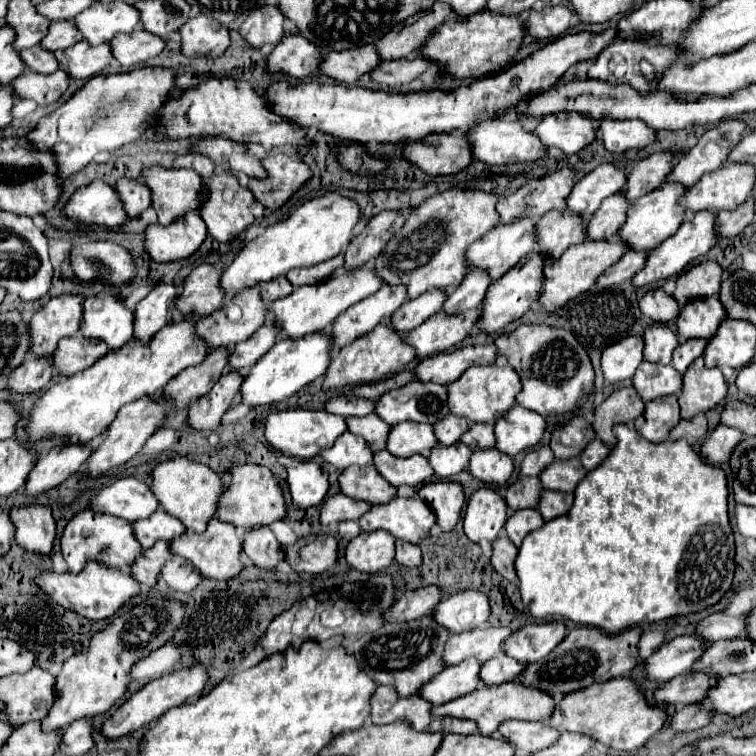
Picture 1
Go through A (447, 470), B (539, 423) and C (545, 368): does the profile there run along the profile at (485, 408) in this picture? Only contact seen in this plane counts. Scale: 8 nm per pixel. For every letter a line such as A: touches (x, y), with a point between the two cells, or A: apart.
A: apart
B: touches (504, 414)
C: touches (520, 381)

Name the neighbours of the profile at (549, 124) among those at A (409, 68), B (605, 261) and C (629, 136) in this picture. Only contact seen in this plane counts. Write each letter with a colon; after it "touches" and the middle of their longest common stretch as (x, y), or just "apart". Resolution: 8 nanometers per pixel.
A: apart
B: apart
C: touches (599, 128)

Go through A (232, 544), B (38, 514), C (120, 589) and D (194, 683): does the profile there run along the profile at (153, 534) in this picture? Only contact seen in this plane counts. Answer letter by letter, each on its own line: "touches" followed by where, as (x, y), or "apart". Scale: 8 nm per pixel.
A: touches (179, 537)
B: apart
C: apart
D: apart

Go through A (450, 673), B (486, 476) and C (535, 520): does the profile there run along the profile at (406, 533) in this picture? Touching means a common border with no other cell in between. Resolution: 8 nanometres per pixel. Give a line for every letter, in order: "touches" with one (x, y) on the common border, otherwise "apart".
A: apart
B: apart
C: apart

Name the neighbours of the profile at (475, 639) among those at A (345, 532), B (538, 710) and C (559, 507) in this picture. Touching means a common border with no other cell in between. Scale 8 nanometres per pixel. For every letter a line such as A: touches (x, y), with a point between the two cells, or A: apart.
A: apart
B: apart
C: apart

